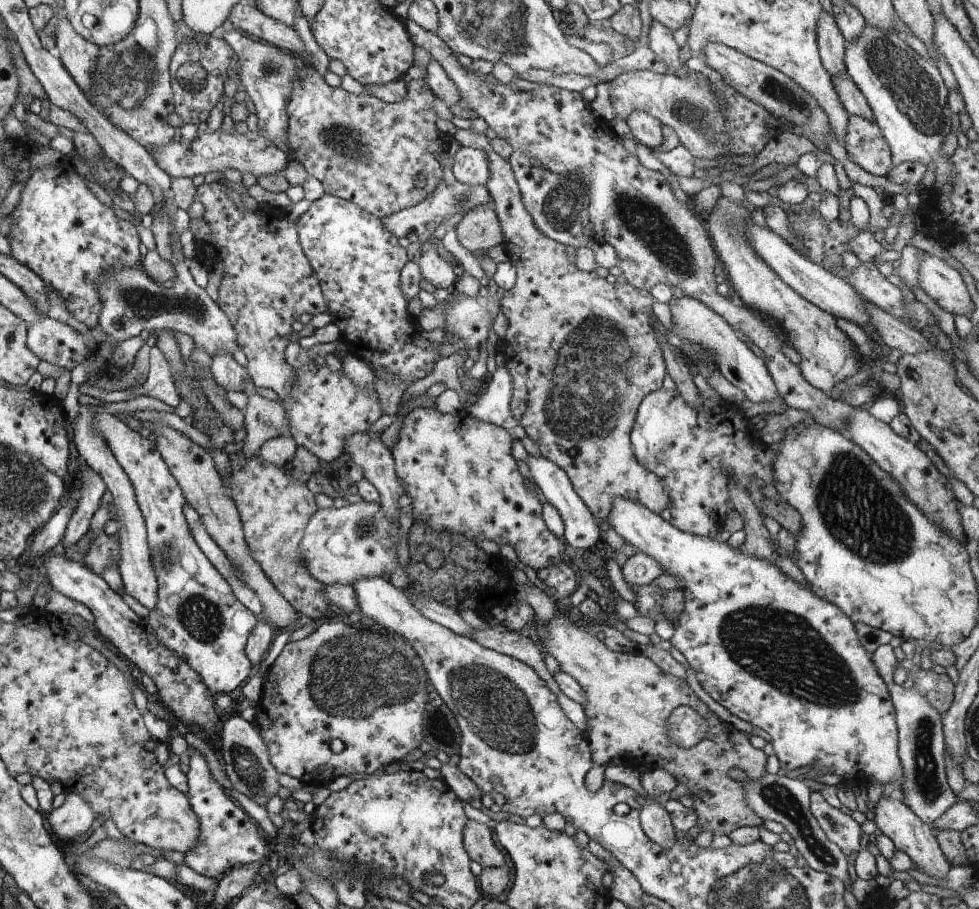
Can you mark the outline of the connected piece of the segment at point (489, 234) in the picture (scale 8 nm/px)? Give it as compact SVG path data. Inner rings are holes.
M478 205L469 210L455 226L457 239L470 252L486 252L504 244L500 221L495 210L488 205Z

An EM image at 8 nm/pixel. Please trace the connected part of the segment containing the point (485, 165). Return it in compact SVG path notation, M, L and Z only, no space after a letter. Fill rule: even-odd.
M462 146L454 159L452 171L458 182L470 186L487 186L491 170L484 151Z

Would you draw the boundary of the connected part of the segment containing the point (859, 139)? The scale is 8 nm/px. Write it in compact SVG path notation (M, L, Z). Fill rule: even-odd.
M850 115L843 140L844 143L842 145L847 150L848 160L858 164L866 172L876 176L886 176L888 171L894 166L891 161L890 145L886 142L875 120L870 120L860 115Z

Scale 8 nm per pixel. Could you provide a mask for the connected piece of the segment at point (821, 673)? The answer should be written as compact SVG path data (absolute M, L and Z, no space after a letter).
M614 497L611 504L609 515L607 516L607 527L612 527L616 534L626 541L626 544L632 548L638 548L642 554L654 557L659 565L664 569L665 574L678 576L680 584L676 589L684 590L685 607L679 616L678 628L675 629L673 635L667 641L667 646L678 649L689 662L689 666L696 672L696 676L702 685L702 688L710 694L718 704L722 704L732 714L741 718L742 721L748 721L758 728L762 728L764 732L770 734L773 750L778 757L782 769L796 770L796 768L804 768L804 766L815 766L813 769L828 768L828 773L834 773L842 776L849 786L855 785L855 776L865 776L870 782L870 778L874 778L882 784L887 782L896 782L899 785L896 795L903 794L903 766L901 765L898 754L898 735L897 724L895 721L895 708L893 702L886 689L886 684L878 674L876 666L874 666L871 656L862 648L858 635L855 631L855 623L836 605L821 599L814 594L812 590L805 588L799 582L794 581L792 577L783 573L779 567L770 564L762 559L754 556L745 555L739 548L732 550L727 542L721 543L717 539L706 539L698 535L691 535L678 530L670 521L665 521L644 506L640 501L631 498Z

